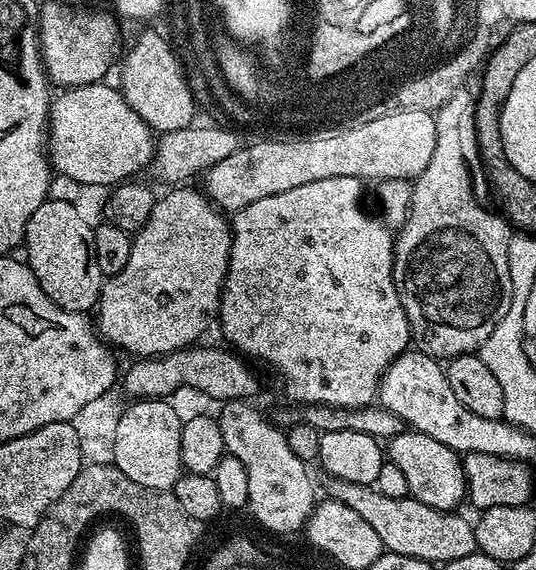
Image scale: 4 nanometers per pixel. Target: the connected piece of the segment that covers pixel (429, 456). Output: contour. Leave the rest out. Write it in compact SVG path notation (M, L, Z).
M406 427L399 435L388 438L387 460L402 469L407 479L409 496L419 499L419 503L427 503L427 507L453 511L458 508L457 504L460 501L466 500L462 454L439 443L439 439L431 439L431 435L423 435Z

